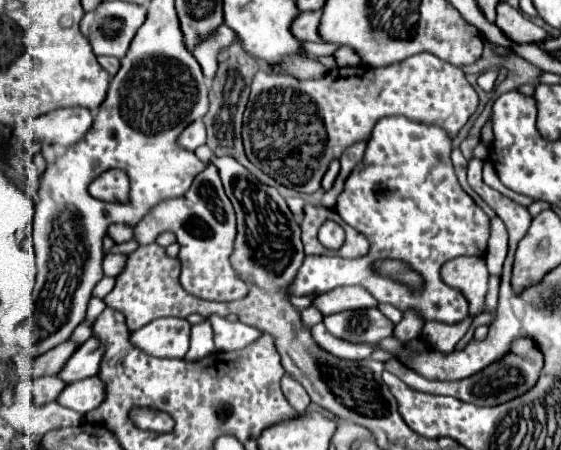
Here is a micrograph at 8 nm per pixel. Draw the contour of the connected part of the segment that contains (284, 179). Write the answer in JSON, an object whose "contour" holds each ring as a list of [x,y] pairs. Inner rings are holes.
{"contour":[[[416,54],[388,68],[332,68],[322,80],[296,80],[286,74],[268,74],[260,70],[254,76],[250,100],[244,112],[244,150],[252,164],[272,176],[276,182],[296,188],[296,192],[312,194],[320,188],[328,164],[342,152],[362,140],[368,140],[378,120],[386,116],[406,116],[408,120],[440,126],[454,138],[478,108],[478,94],[466,80],[464,72],[432,54]]]}

